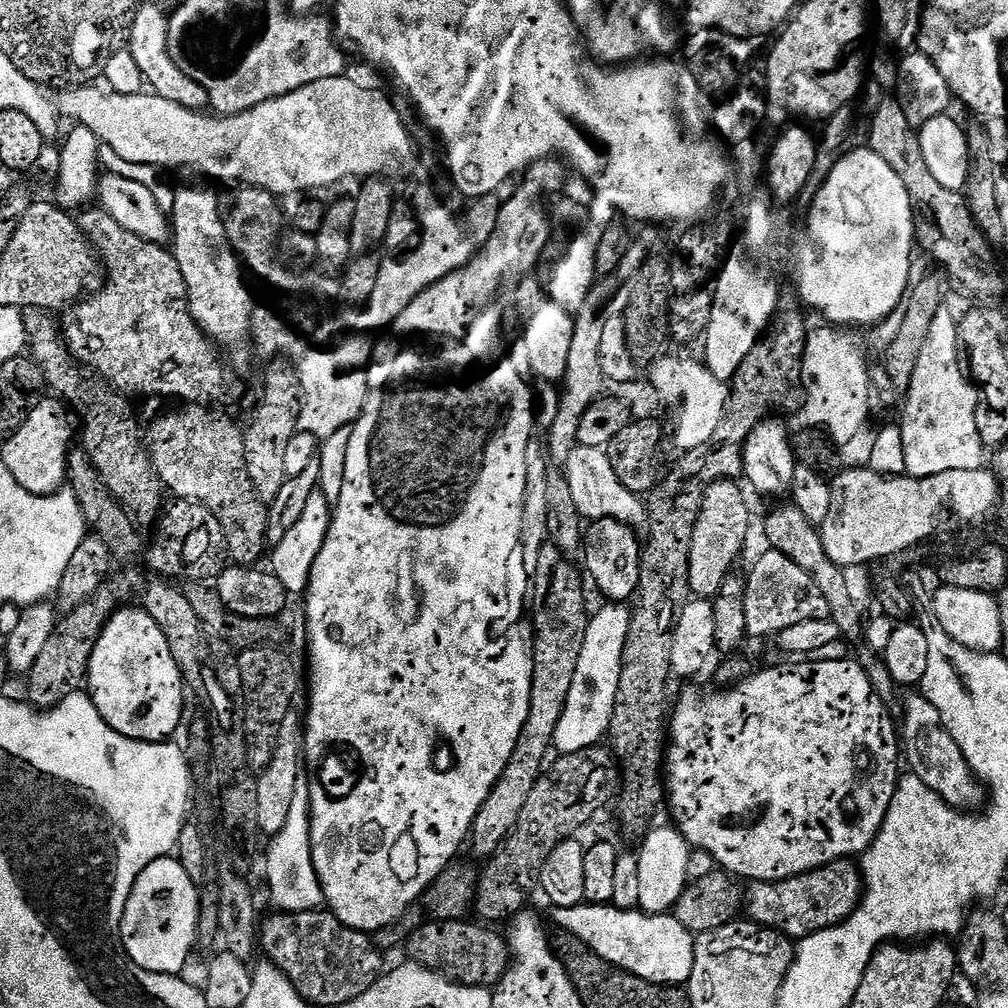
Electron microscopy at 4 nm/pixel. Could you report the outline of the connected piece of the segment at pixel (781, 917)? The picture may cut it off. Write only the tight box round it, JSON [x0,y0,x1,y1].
[746,859,866,938]

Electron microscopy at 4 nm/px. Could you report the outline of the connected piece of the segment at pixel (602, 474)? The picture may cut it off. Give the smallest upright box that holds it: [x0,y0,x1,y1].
[566,446,648,530]

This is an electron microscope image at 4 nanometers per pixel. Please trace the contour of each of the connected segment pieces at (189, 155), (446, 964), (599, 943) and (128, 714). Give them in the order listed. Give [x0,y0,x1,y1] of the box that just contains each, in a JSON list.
[[58,75,414,198],[406,920,512,988],[552,902,696,985],[87,607,186,744]]

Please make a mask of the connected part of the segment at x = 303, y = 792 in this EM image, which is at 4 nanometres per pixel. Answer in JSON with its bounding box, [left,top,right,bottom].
[268,779,324,913]

